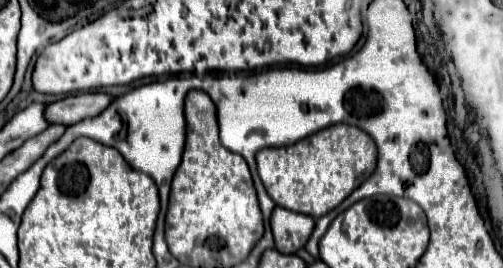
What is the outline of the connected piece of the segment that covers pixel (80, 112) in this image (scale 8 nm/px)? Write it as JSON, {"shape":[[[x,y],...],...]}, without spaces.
{"shape":[[[83,92],[75,96],[67,96],[65,100],[57,100],[47,106],[45,116],[51,124],[77,124],[83,118],[91,118],[101,114],[113,102],[111,94],[105,92]]]}

